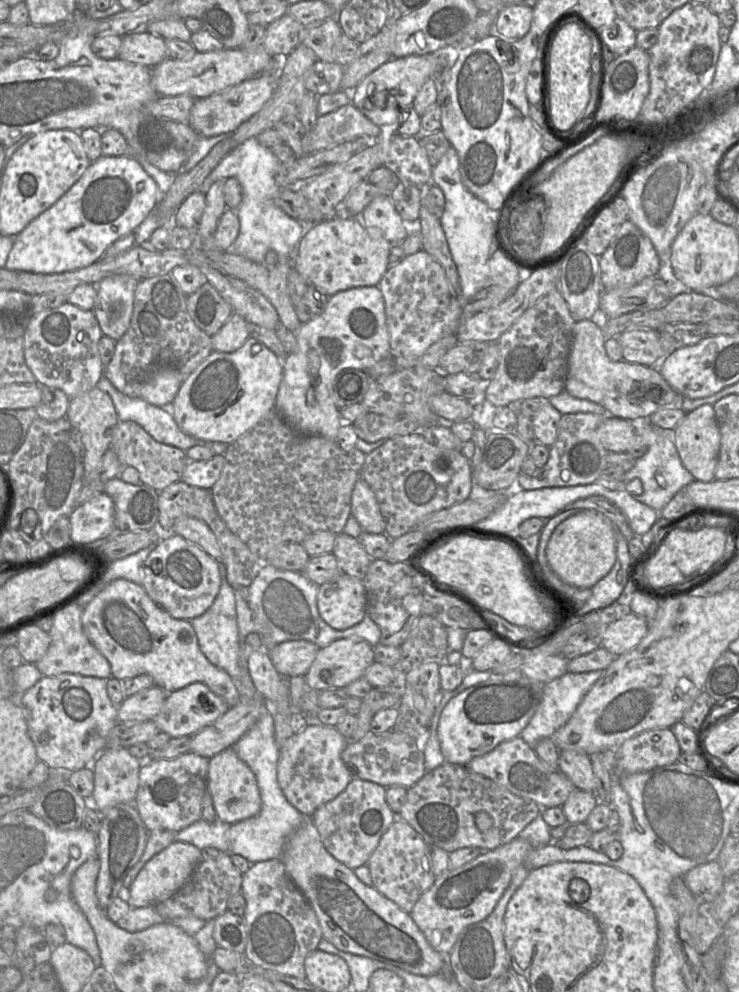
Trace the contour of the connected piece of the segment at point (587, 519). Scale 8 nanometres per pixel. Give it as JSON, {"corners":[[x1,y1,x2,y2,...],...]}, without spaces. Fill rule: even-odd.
{"corners":[[580,510,556,527,546,547,546,558,564,583,591,589,609,573,616,561,615,526,595,510]]}

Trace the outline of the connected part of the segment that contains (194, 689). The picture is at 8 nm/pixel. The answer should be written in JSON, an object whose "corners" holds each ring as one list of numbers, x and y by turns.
{"corners":[[196,682,168,693,160,713,153,718,153,721,161,732,168,733,171,738,192,736,216,721,229,708,227,703,205,684]]}

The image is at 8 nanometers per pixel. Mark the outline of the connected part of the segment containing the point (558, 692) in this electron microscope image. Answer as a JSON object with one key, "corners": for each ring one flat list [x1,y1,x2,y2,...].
{"corners":[[604,670,582,673,566,672,564,675,544,684,541,702,520,737,532,748,543,738,551,737,573,715,584,695,601,678]]}

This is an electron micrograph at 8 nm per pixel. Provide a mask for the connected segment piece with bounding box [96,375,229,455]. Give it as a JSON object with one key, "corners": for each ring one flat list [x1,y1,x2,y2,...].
{"corners":[[103,375,96,385,107,393,113,401,119,421,134,421,139,424,157,442,177,447,183,451,196,445,209,447,215,455,223,455,229,444,221,442,207,442,196,439,184,433,177,425,174,417,159,406,152,405,138,397,129,397,118,391,112,383]]}

